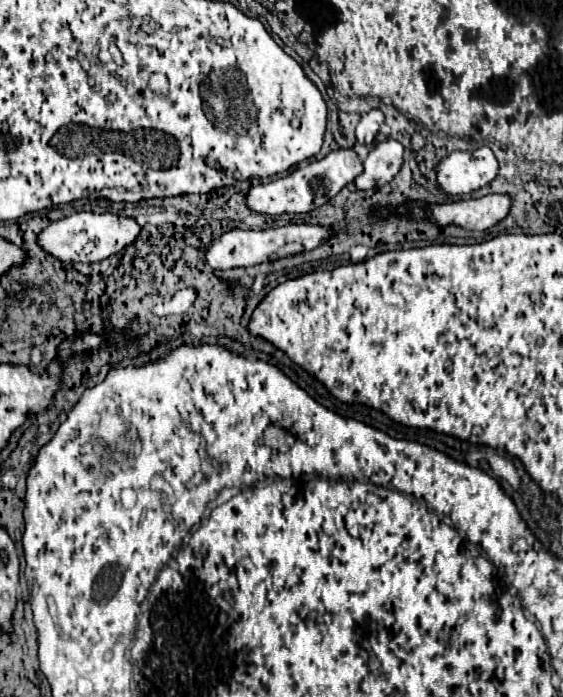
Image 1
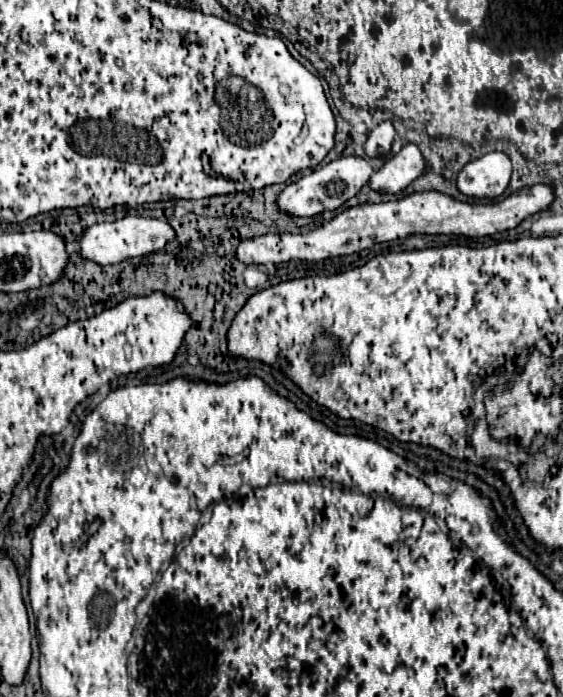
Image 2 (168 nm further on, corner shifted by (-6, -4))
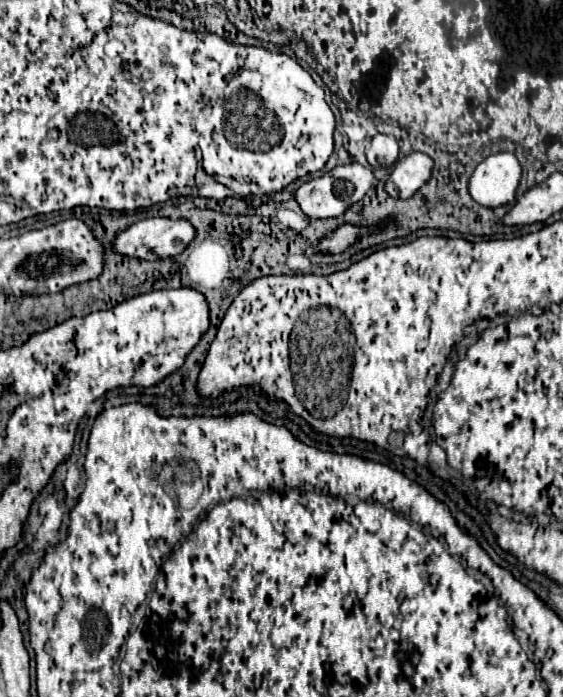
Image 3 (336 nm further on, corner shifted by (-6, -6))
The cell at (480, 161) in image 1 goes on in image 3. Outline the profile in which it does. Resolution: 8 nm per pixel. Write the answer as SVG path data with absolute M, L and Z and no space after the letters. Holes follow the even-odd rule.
M495 153L483 159L469 179L469 195L485 207L499 207L515 199L521 167L513 153Z

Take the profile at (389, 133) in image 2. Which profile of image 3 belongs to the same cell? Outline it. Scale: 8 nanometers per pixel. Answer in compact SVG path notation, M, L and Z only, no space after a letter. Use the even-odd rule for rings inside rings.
M377 133L367 147L367 161L371 167L391 167L399 155L399 145L393 135Z

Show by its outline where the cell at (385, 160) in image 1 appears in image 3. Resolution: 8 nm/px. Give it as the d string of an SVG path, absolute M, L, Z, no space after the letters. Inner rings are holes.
M409 153L385 179L385 191L395 199L409 199L431 177L433 159L425 153Z

